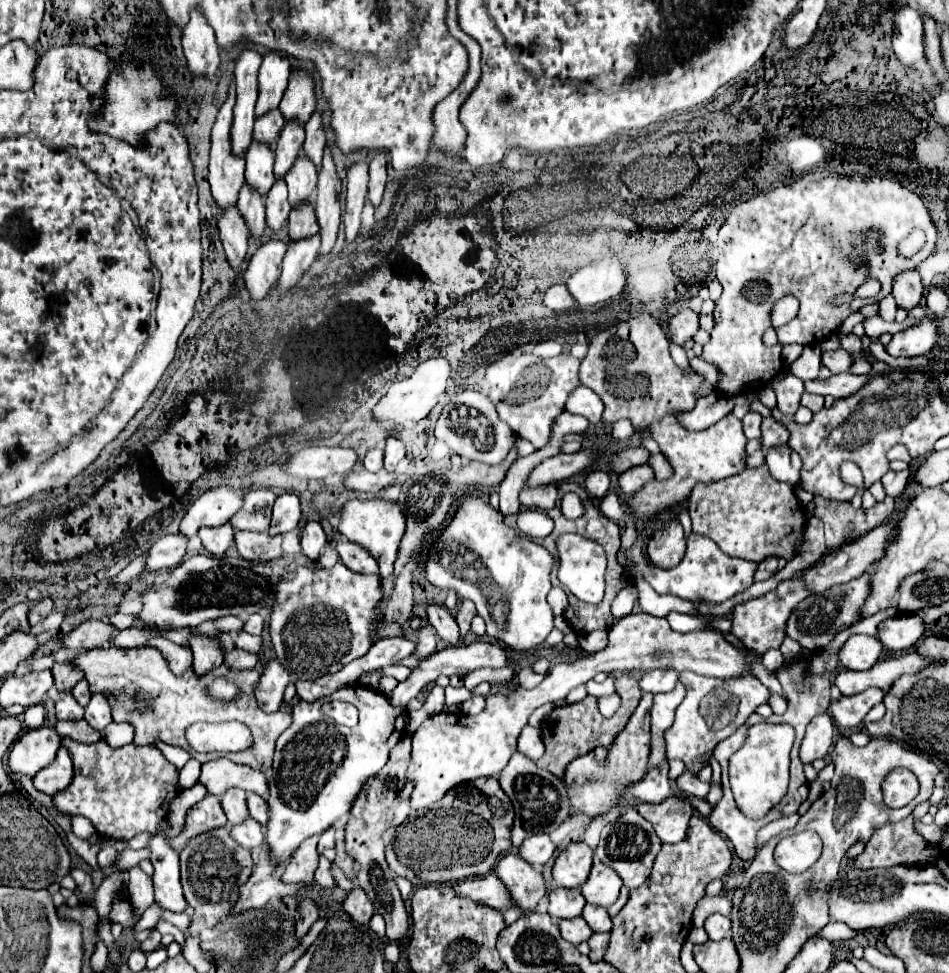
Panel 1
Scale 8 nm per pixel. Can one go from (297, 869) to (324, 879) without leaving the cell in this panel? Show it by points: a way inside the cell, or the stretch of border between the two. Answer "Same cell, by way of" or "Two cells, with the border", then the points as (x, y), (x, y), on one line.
Two cells, with the border (315, 883), (315, 873), (318, 869), (319, 855)

